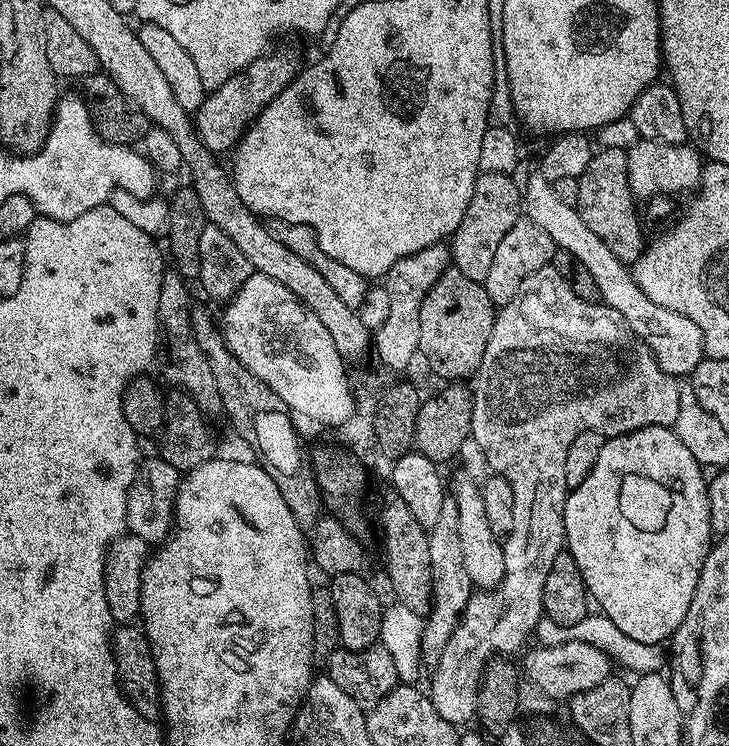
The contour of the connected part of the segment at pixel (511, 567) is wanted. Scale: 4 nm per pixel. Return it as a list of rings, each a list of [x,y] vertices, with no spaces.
[[[549,266],[530,274],[522,286],[518,286],[518,294],[510,303],[503,305],[497,311],[494,330],[490,330],[490,342],[486,342],[486,354],[482,358],[482,366],[476,371],[474,383],[471,385],[472,393],[472,434],[471,439],[476,440],[480,447],[480,452],[484,455],[486,463],[492,467],[491,471],[495,475],[506,478],[510,482],[510,490],[514,490],[514,526],[512,532],[503,541],[504,557],[506,558],[506,574],[502,578],[500,585],[491,590],[473,591],[470,602],[466,602],[466,610],[458,622],[458,630],[454,630],[454,635],[450,637],[450,643],[446,650],[442,650],[442,658],[434,665],[436,672],[432,676],[432,688],[430,695],[432,698],[432,708],[446,718],[446,722],[457,726],[463,726],[469,719],[476,715],[476,703],[478,702],[478,690],[480,689],[480,679],[484,673],[484,667],[489,660],[497,654],[508,654],[504,652],[516,652],[535,633],[538,622],[544,616],[543,591],[545,589],[546,576],[554,563],[554,558],[565,551],[564,543],[564,503],[568,497],[570,489],[566,486],[566,450],[570,450],[570,442],[578,438],[578,434],[583,432],[603,432],[605,434],[616,434],[621,431],[623,420],[636,420],[639,427],[662,425],[663,428],[672,428],[678,418],[678,402],[680,401],[681,381],[675,376],[666,374],[658,366],[658,362],[652,357],[651,350],[630,330],[626,318],[618,314],[609,304],[603,302],[584,302],[578,298],[577,294],[567,285],[566,279],[555,268]]]

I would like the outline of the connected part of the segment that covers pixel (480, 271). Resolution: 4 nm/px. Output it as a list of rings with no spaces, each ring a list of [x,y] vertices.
[[[481,172],[474,182],[470,206],[466,206],[466,214],[462,217],[462,222],[458,222],[458,230],[450,237],[451,263],[462,270],[466,278],[484,281],[503,236],[509,232],[510,226],[514,226],[516,220],[521,219],[522,188],[512,179],[506,172]]]

